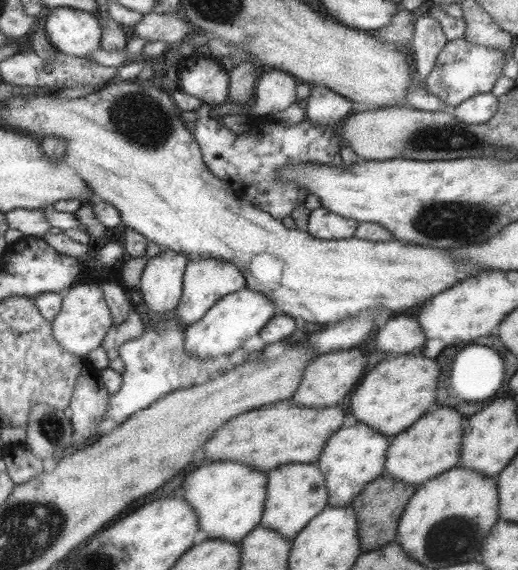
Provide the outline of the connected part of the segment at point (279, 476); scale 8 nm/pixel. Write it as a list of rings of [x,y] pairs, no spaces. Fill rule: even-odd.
[[[316,463],[279,465],[276,469],[269,470],[261,526],[274,529],[282,537],[293,540],[313,517],[329,505],[328,489],[323,474]]]

